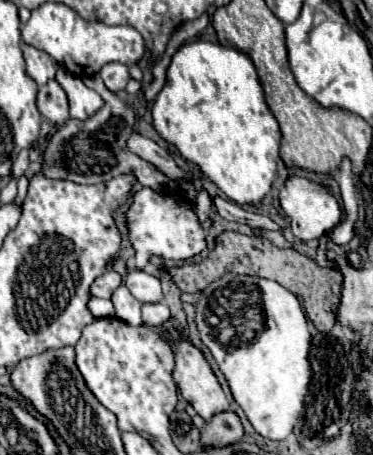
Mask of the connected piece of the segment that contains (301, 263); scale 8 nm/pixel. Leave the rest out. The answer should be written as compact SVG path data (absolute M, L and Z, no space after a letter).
M223 232L215 238L215 248L201 262L187 262L183 266L165 266L161 272L169 274L181 292L201 292L207 284L223 276L225 272L239 272L249 276L263 276L279 282L291 290L305 306L309 320L319 332L329 332L337 320L337 308L341 300L341 274L331 268L317 266L311 258L299 254L297 250L281 250L269 240L259 236L243 236L237 232Z

